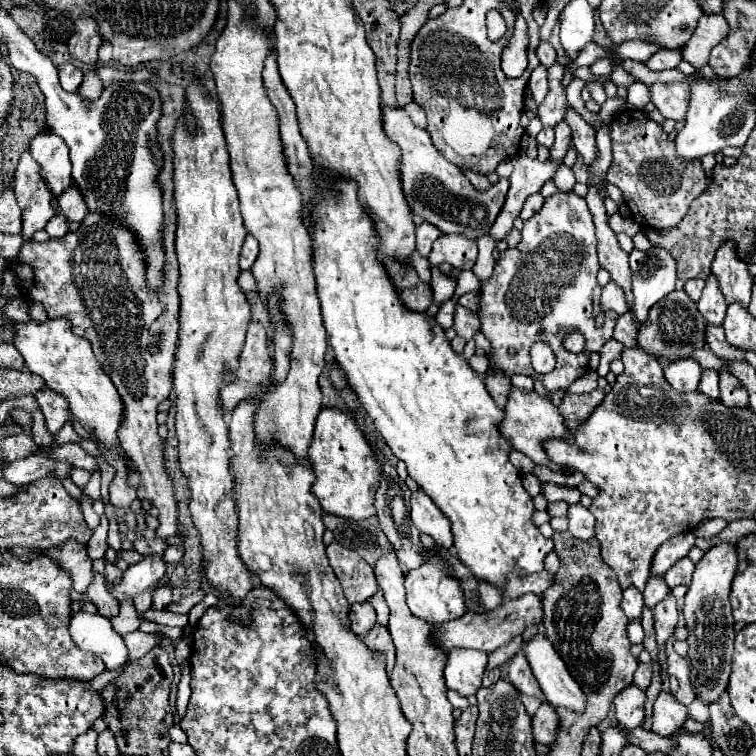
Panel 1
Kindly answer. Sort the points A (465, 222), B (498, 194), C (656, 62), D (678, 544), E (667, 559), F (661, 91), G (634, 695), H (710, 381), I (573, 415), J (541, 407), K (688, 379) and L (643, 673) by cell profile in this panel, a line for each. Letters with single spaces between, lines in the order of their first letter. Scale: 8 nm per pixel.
A B
C
D E
F
G
H
I
J
K
L

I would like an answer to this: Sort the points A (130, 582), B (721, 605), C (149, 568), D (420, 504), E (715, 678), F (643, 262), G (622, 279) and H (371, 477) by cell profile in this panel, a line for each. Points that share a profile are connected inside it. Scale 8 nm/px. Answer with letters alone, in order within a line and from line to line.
A C
B E
D
F
G
H

